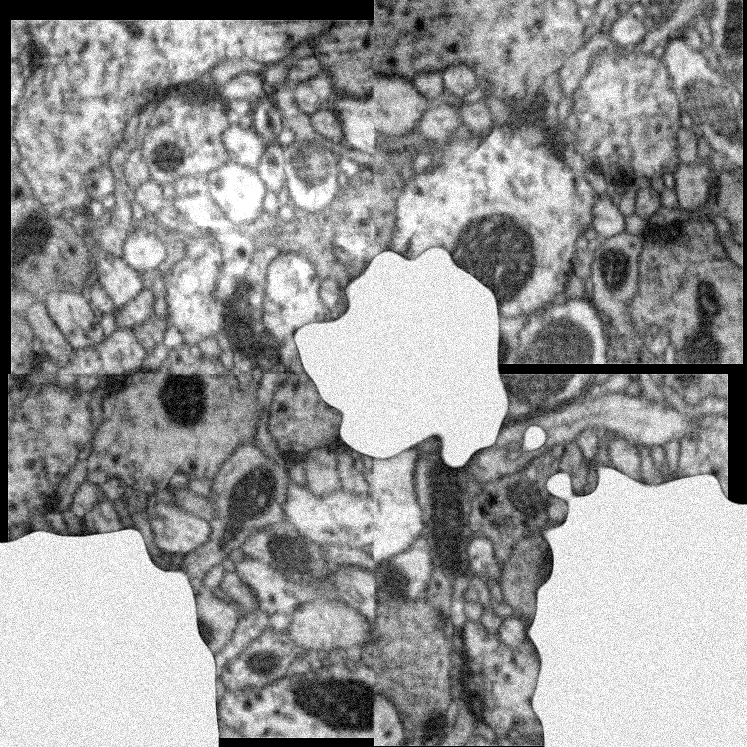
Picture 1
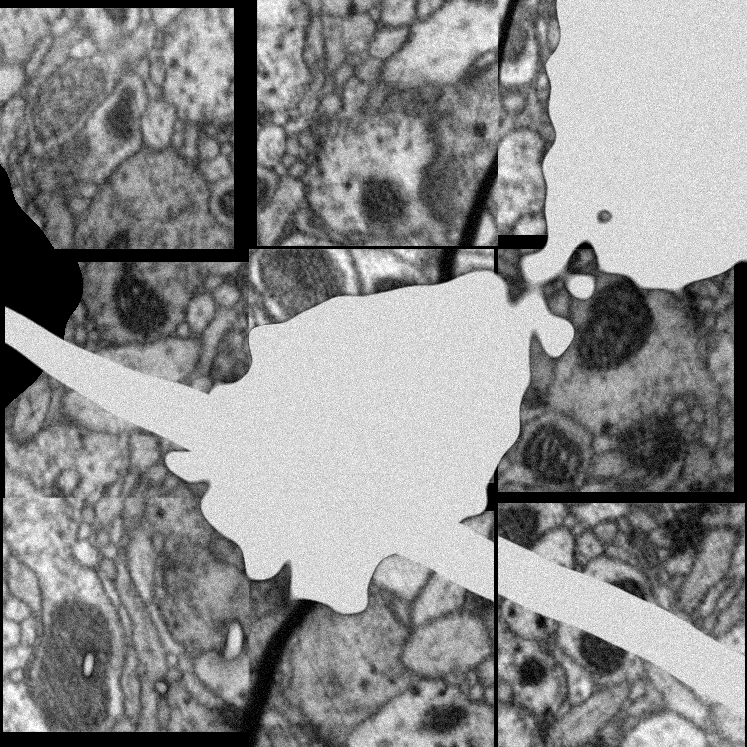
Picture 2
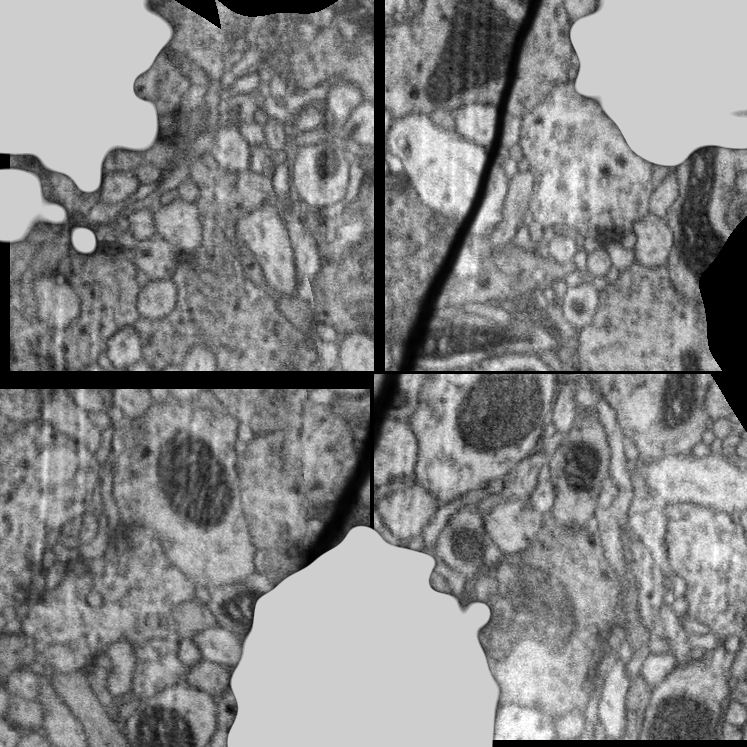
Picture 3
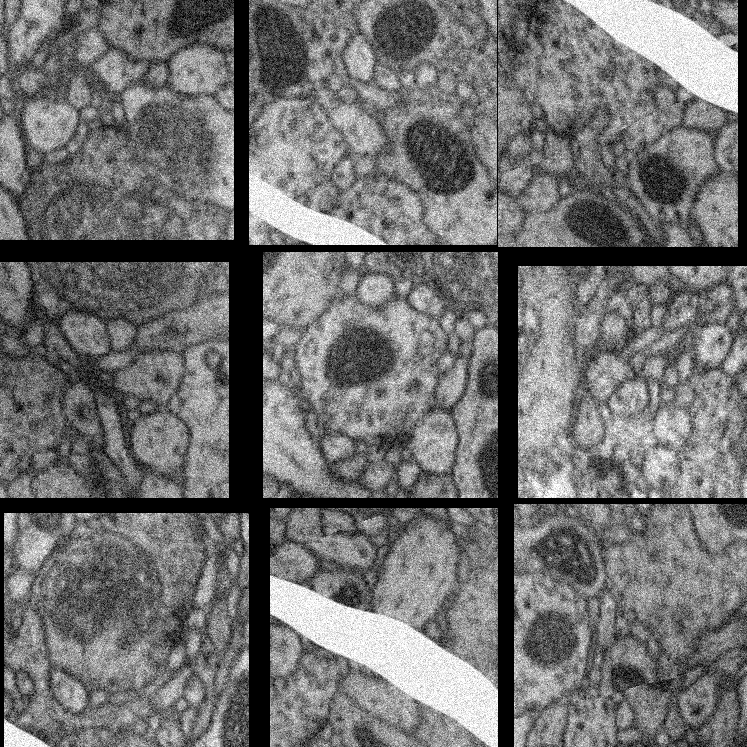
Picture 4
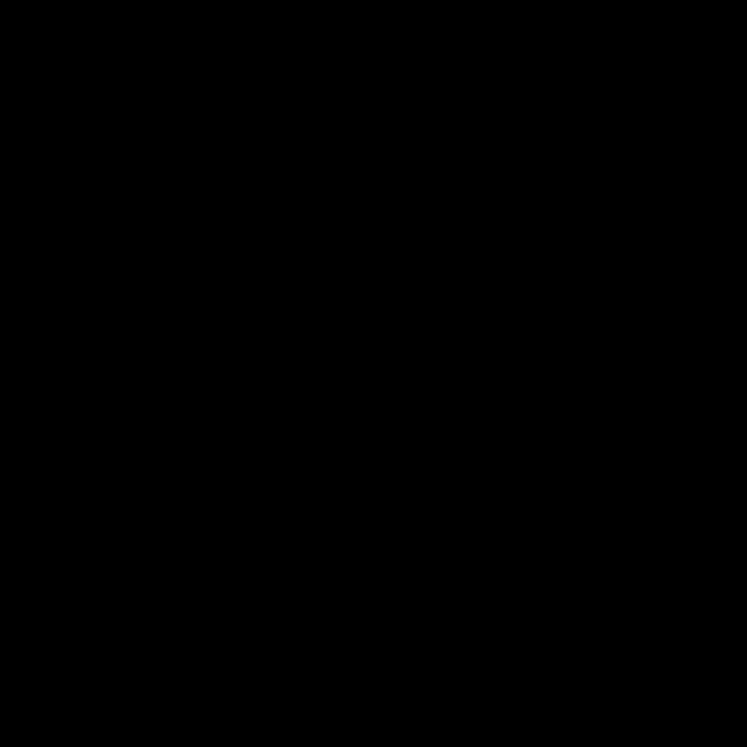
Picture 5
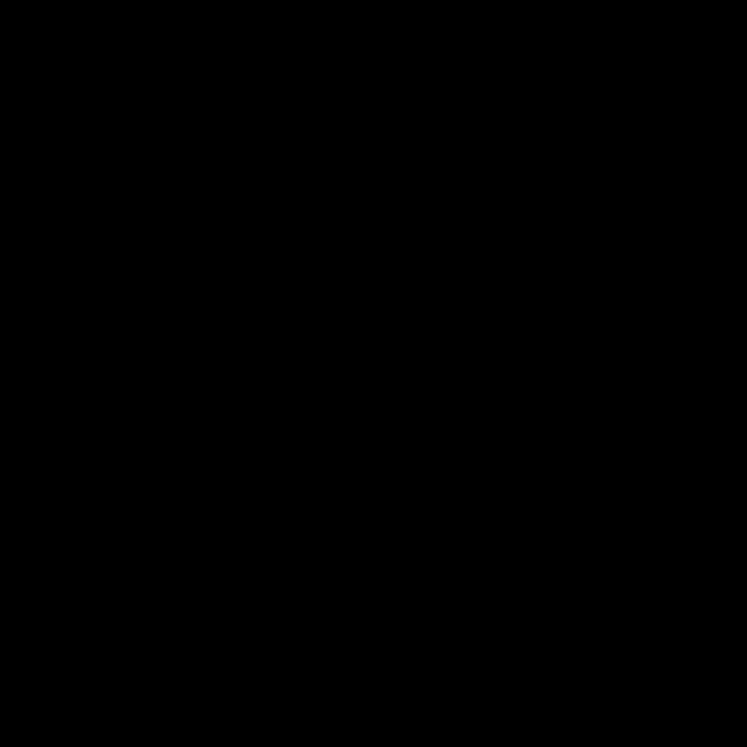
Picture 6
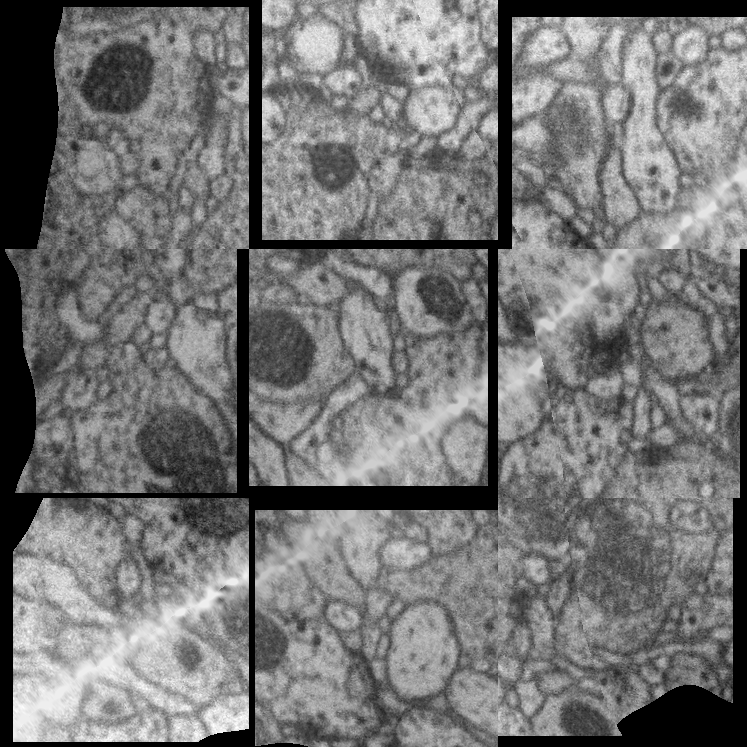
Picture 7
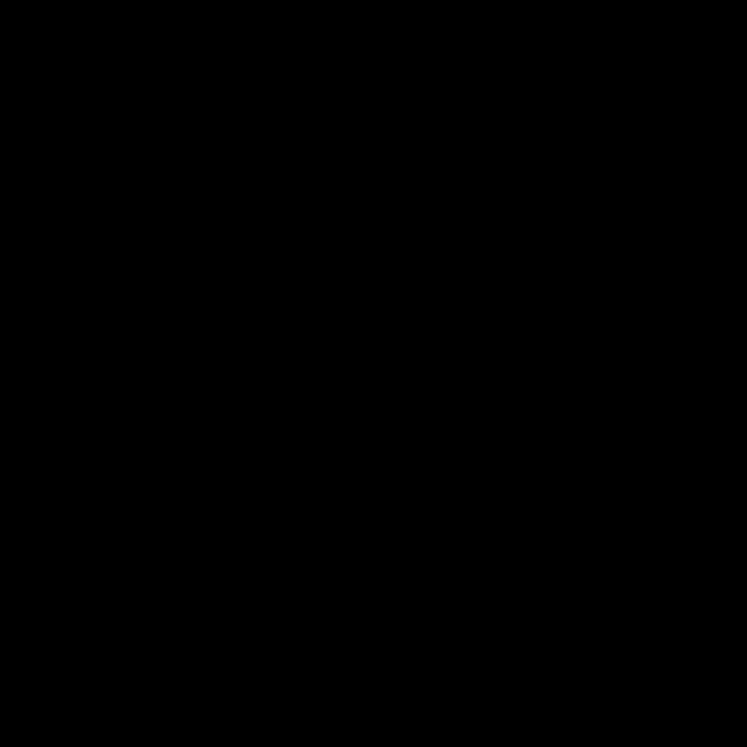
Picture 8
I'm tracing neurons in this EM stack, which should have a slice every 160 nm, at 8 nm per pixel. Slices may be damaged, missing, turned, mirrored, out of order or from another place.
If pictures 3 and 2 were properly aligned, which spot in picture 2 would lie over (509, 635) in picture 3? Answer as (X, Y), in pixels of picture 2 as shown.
(249, 605)

